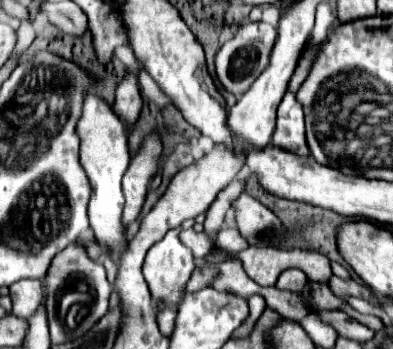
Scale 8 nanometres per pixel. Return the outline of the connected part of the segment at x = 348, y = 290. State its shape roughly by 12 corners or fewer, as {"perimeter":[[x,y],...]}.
{"perimeter":[[332,276],[332,294],[346,300],[350,296],[372,300],[366,284],[352,278]]}

